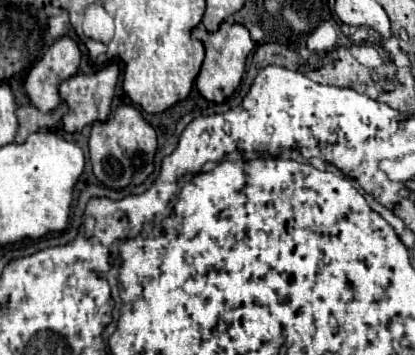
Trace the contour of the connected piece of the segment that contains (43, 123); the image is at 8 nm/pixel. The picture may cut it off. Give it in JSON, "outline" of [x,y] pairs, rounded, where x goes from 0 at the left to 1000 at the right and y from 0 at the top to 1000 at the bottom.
{"outline":[[[82,296],[46,299],[39,307],[43,332],[43,375],[39,375],[39,403],[58,403],[63,386],[82,369],[96,363],[125,363],[149,341],[149,307],[130,307],[120,318],[96,318]]]}

